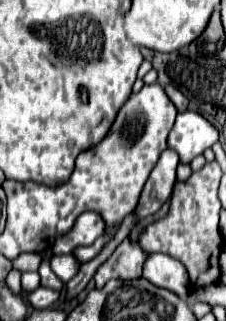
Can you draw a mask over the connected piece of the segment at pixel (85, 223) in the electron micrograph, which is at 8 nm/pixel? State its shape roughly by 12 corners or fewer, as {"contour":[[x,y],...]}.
{"contour":[[87,211],[67,235],[53,253],[67,255],[91,245],[103,233],[103,219]]}

